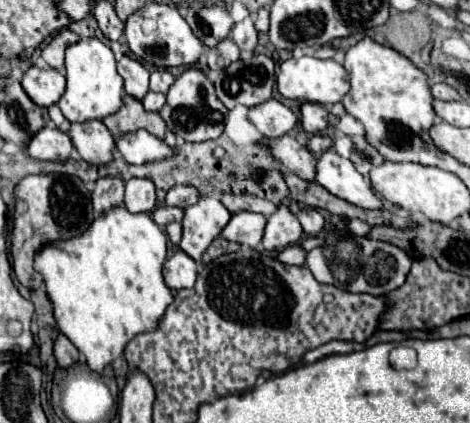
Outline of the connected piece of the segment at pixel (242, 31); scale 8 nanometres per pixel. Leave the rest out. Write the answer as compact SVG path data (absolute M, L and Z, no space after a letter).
M247 16L243 22L235 24L229 38L239 46L239 50L255 50L257 46L257 30L253 26L253 20Z

